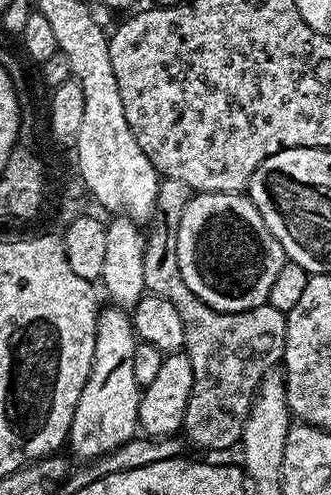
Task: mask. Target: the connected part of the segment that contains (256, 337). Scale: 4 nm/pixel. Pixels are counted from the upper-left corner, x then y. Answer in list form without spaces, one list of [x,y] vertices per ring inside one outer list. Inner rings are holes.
[[[163,178],[160,181],[155,211],[149,223],[151,231],[148,229],[145,234],[145,291],[165,296],[165,300],[169,300],[173,308],[177,308],[181,324],[185,328],[183,344],[187,359],[193,364],[193,388],[183,417],[182,433],[186,441],[203,450],[227,450],[230,446],[240,445],[243,425],[251,411],[255,390],[261,384],[265,372],[276,369],[283,357],[287,316],[269,305],[226,314],[209,308],[209,304],[189,292],[189,284],[185,284],[181,268],[177,264],[177,228],[181,228],[181,215],[185,212],[185,204],[189,204],[192,193],[189,184],[184,184],[181,180]]]

